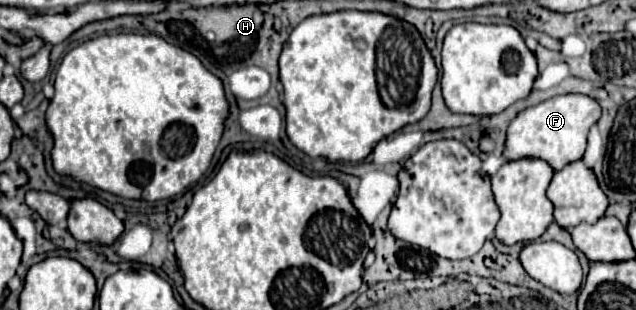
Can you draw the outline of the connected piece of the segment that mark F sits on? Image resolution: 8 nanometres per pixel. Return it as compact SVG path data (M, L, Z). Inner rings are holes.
M564 94L530 106L510 122L506 136L506 158L518 160L522 156L544 158L554 170L582 158L586 150L588 130L600 118L600 104L586 94Z

